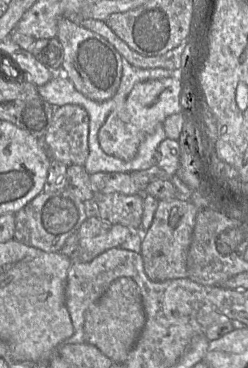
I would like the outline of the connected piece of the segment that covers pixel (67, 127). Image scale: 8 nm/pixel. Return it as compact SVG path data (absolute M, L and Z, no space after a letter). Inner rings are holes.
M75 104L55 108L51 125L44 136L49 157L66 166L84 166L88 157L88 113Z

